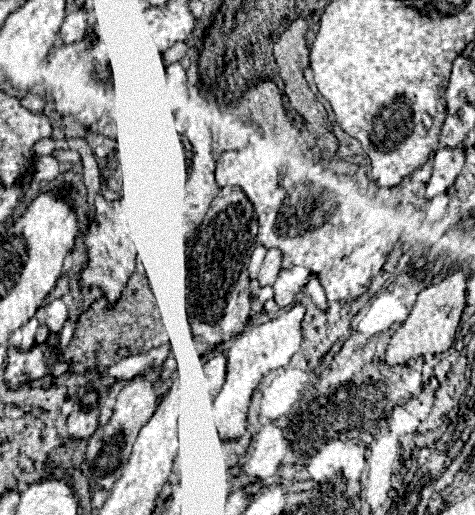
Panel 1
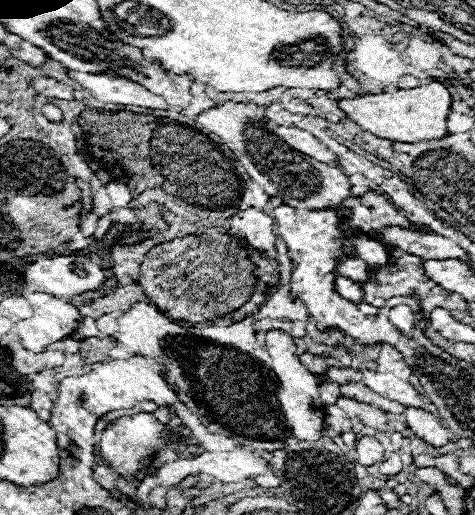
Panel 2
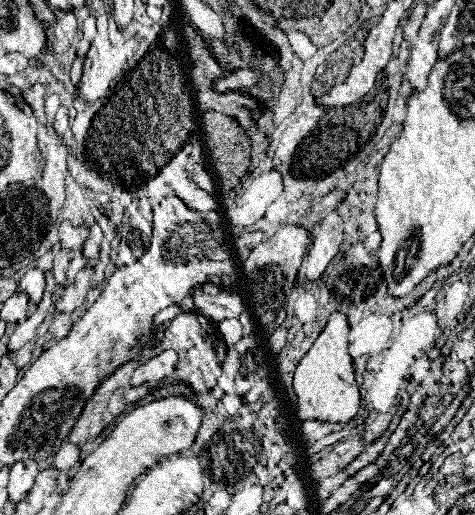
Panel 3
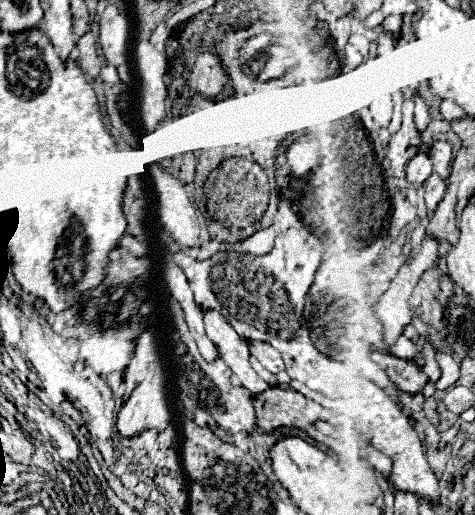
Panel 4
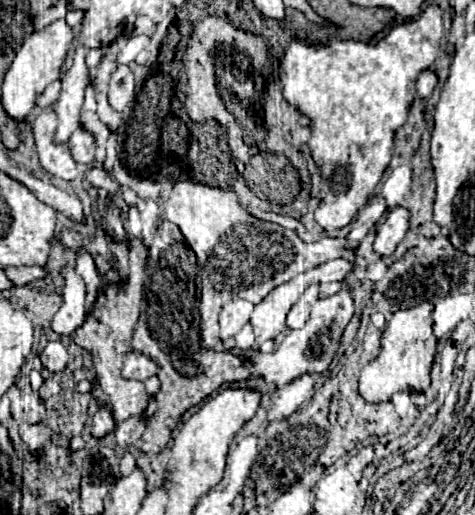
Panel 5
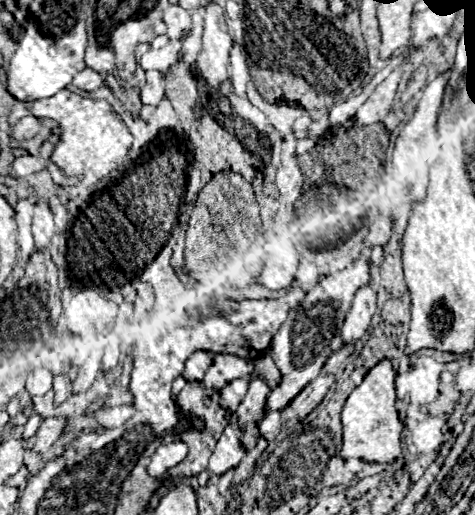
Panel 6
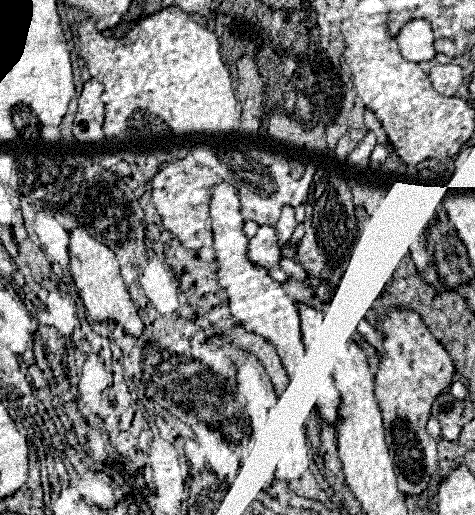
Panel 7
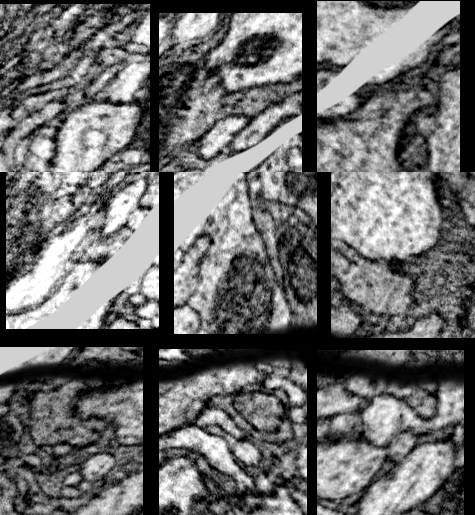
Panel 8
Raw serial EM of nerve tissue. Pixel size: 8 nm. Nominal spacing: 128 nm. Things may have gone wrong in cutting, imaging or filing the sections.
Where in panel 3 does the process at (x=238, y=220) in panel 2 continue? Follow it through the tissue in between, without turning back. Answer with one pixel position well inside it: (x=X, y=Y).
(x=265, y=190)

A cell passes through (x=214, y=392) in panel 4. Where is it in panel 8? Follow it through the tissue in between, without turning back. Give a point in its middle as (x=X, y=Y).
(x=121, y=204)

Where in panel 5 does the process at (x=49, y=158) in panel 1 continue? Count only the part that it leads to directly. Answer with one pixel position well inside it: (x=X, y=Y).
(x=72, y=315)

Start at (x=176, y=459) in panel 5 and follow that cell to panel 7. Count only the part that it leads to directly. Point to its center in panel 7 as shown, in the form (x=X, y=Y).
(x=257, y=300)

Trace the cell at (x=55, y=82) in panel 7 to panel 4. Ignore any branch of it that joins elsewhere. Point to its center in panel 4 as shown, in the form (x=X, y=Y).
(x=30, y=109)

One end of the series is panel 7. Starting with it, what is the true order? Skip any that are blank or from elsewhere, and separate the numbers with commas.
7, 1, 8, 5, 4, 3, 6, 2

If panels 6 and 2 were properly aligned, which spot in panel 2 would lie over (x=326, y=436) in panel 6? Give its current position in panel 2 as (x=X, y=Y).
(x=413, y=154)

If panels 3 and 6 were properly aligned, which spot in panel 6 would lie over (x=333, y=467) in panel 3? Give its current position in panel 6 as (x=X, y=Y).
(x=381, y=497)

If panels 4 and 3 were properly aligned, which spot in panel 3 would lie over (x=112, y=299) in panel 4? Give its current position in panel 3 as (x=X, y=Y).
(x=376, y=269)

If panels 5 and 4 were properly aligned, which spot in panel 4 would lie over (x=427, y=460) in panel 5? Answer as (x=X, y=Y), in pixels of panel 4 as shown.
(x=124, y=485)

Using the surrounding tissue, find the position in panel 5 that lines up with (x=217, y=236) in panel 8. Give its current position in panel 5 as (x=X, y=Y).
(x=308, y=269)

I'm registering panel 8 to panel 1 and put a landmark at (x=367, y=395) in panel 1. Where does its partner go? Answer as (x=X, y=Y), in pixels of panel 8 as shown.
(x=45, y=187)

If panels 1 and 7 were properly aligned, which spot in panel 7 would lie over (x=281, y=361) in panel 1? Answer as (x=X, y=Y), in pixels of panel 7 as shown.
(x=252, y=339)

